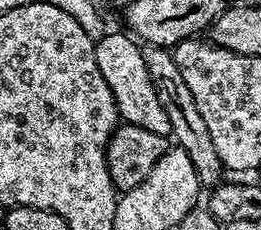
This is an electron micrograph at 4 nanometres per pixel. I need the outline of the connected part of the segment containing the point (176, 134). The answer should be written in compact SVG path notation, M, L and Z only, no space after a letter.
M147 46L142 56L148 65L148 73L152 77L156 97L160 97L160 105L164 105L164 113L168 113L173 142L182 147L188 153L188 157L192 157L192 165L196 165L199 184L206 189L217 187L223 182L224 168L216 153L216 145L212 145L208 125L204 125L204 117L200 117L200 109L196 109L196 101L192 101L192 92L184 82L184 77L180 77L180 69L176 65L173 54L165 47Z

